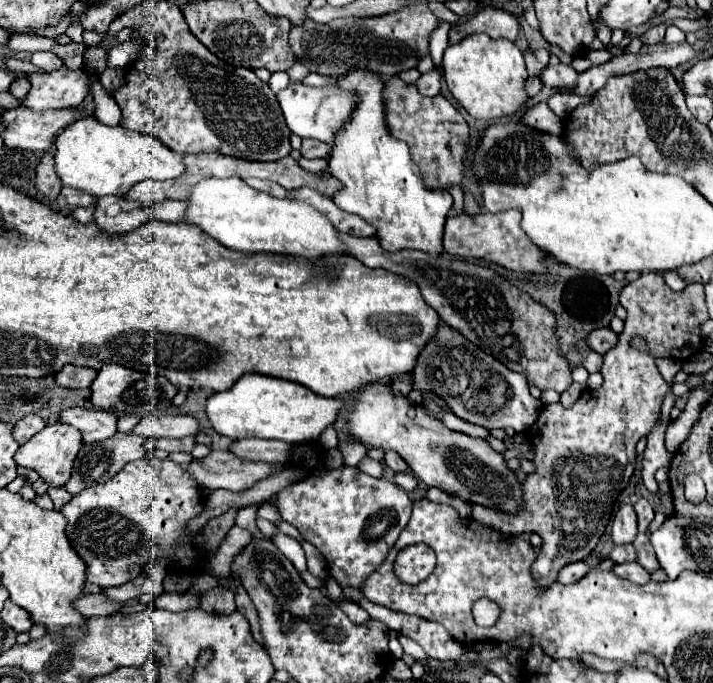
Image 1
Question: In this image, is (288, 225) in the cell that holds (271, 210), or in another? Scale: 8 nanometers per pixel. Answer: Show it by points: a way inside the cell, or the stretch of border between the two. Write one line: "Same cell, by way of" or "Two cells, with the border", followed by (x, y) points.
Same cell, by way of (277, 221)

